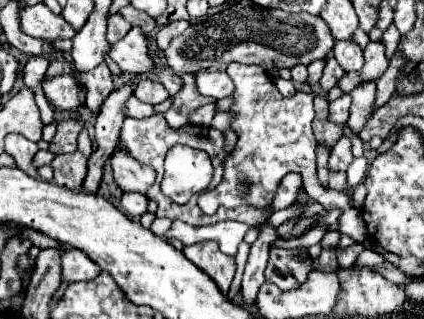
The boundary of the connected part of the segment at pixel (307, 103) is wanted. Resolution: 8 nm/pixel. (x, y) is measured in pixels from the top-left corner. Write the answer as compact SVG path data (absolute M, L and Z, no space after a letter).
M229 64L227 74L235 84L233 90L233 120L231 130L239 136L233 152L223 162L223 180L217 188L207 190L199 196L199 208L205 214L213 214L219 204L233 208L233 206L255 206L259 210L271 210L271 202L275 198L277 186L285 174L297 172L305 178L307 194L323 204L325 208L341 208L343 214L339 218L339 232L351 236L355 242L363 242L367 234L367 226L361 218L361 212L349 204L349 196L339 190L329 190L321 186L317 178L315 166L315 134L311 128L313 122L313 94L305 92L303 86L295 86L297 92L287 98L283 96L275 82L261 66L253 64Z

